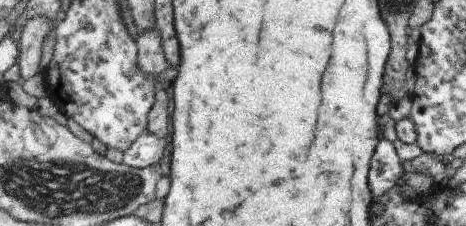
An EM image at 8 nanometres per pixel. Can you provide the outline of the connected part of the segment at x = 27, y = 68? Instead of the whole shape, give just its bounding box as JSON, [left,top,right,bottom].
[17,16,52,83]

